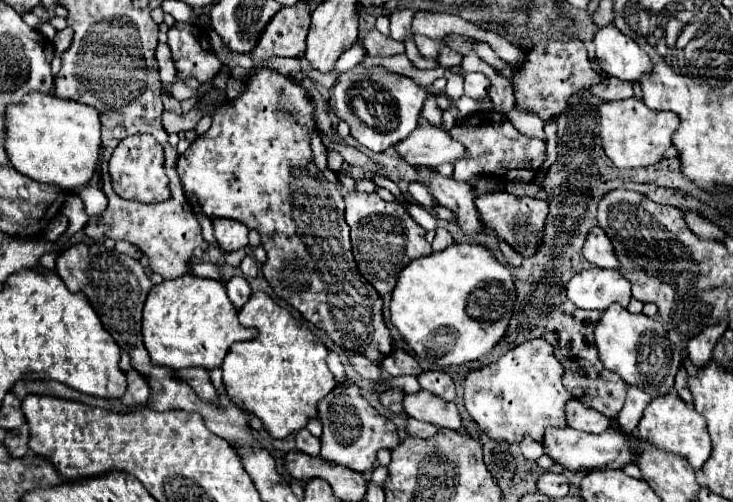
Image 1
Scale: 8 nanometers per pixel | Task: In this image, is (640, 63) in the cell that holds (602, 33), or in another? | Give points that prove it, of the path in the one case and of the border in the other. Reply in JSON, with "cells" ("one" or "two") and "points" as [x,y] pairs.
{"cells":"one","points":[[621,50]]}

